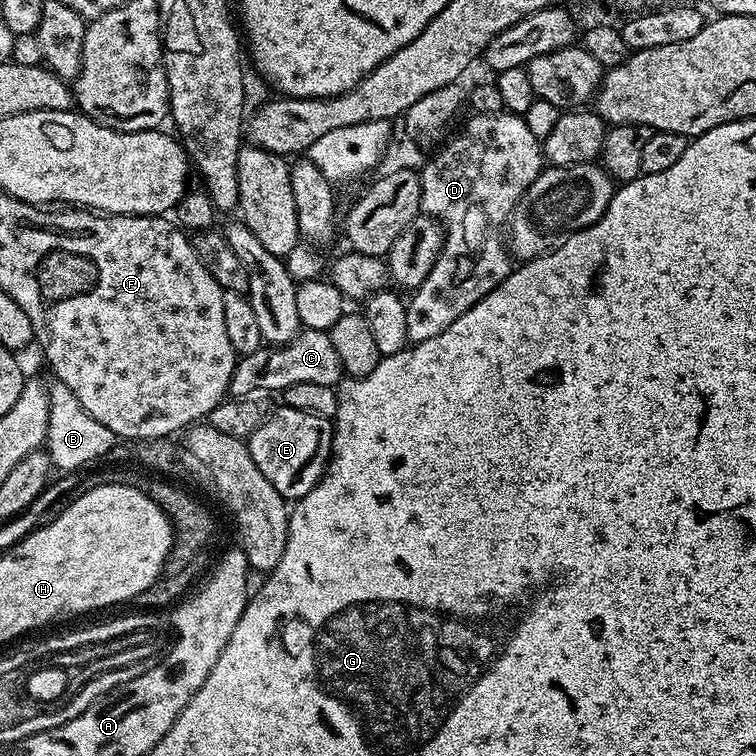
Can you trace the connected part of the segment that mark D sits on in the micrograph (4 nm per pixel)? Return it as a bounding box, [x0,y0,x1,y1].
[406,111,546,344]

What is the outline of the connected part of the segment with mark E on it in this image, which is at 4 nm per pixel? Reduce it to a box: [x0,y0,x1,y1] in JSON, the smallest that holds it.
[246,406,333,502]

